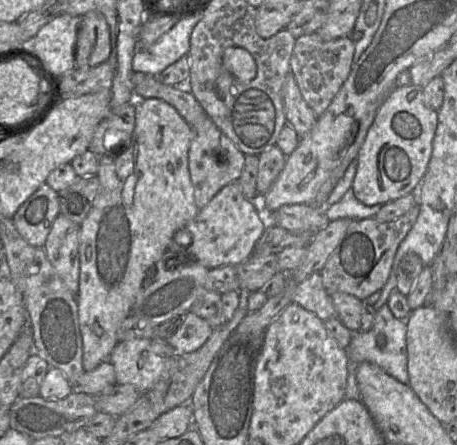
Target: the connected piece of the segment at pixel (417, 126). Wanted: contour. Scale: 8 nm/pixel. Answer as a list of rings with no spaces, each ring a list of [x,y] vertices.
[[[413,84],[395,88],[368,129],[352,183],[356,198],[367,206],[384,205],[408,194],[416,196],[430,161],[438,120],[437,111],[427,103],[422,88]]]

